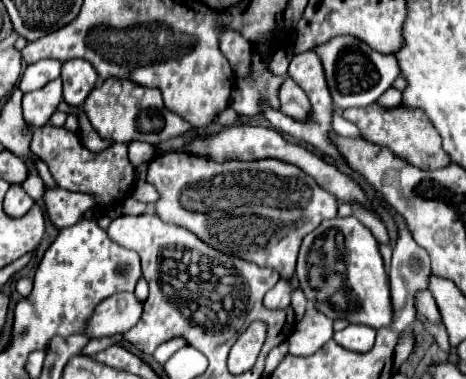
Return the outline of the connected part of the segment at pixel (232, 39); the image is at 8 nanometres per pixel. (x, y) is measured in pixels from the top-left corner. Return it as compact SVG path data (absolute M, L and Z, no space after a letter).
M222 31L220 35L220 49L230 61L236 77L248 77L250 75L250 57L252 57L252 45L238 35L236 31Z

